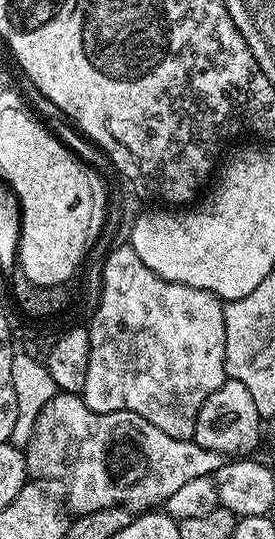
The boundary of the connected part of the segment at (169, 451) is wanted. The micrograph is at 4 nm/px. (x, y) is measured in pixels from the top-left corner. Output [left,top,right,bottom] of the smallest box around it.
[56,393,226,513]

